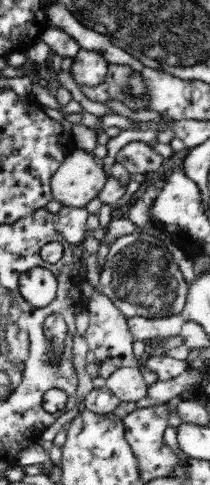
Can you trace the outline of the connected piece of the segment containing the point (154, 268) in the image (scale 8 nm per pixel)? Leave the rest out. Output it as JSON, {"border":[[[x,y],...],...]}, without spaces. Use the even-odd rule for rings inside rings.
{"border":[[[145,232],[120,236],[114,245],[110,245],[99,282],[103,294],[112,300],[126,319],[134,316],[168,318],[180,314],[189,293],[188,283],[166,249],[164,240]]]}

